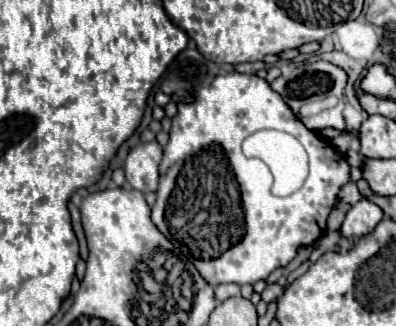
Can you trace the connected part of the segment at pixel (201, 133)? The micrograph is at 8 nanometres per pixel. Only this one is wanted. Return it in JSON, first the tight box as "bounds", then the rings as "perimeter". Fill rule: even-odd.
{"bounds":[151,71,351,285],"perimeter":[[[235,71],[217,75],[207,87],[195,93],[193,103],[179,103],[177,107],[179,111],[173,117],[169,143],[163,149],[163,161],[159,165],[159,189],[157,201],[151,209],[151,221],[169,241],[181,243],[189,249],[195,269],[209,285],[255,285],[257,281],[265,281],[275,269],[287,267],[301,247],[309,247],[321,239],[327,229],[327,215],[337,203],[337,193],[351,181],[351,165],[343,155],[335,153],[327,141],[309,131],[265,79]],[[261,127],[289,131],[305,143],[305,151],[309,155],[309,177],[301,191],[295,191],[285,199],[277,199],[269,187],[265,187],[265,179],[257,179],[257,175],[253,175],[253,163],[241,155],[241,143],[245,137]],[[243,241],[245,249],[233,249]]]}

